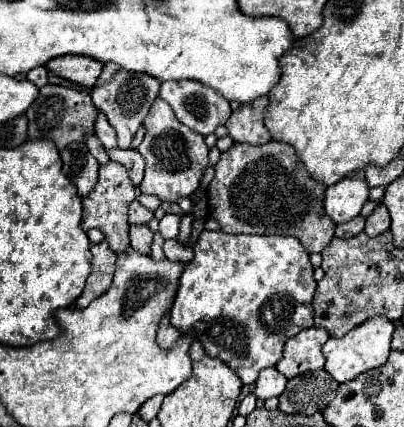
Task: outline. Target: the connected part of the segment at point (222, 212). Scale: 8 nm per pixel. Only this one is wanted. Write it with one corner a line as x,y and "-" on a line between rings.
281,141
267,143
265,147
245,147
235,143
229,151
221,153
221,161
215,165
215,179
209,185
209,209
211,217
219,221
225,233
251,233
251,235
293,235
305,245
307,253
321,253
335,237
335,223
325,215
323,197
325,185
317,179
309,179
309,173
297,151

